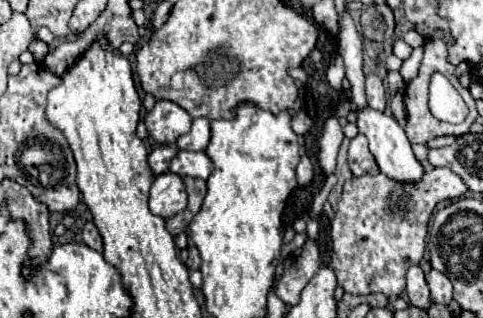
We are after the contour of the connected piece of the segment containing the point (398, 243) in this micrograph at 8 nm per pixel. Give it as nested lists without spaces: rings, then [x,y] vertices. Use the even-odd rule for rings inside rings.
[[[425,168],[425,174],[417,182],[397,182],[385,174],[363,174],[359,178],[351,178],[343,186],[343,194],[339,198],[339,206],[335,212],[335,220],[331,224],[331,268],[335,270],[339,286],[343,286],[349,294],[385,294],[389,298],[397,298],[405,290],[405,274],[407,268],[419,264],[425,254],[425,238],[429,218],[435,206],[447,198],[461,198],[467,192],[463,180],[451,172],[449,168]]]

